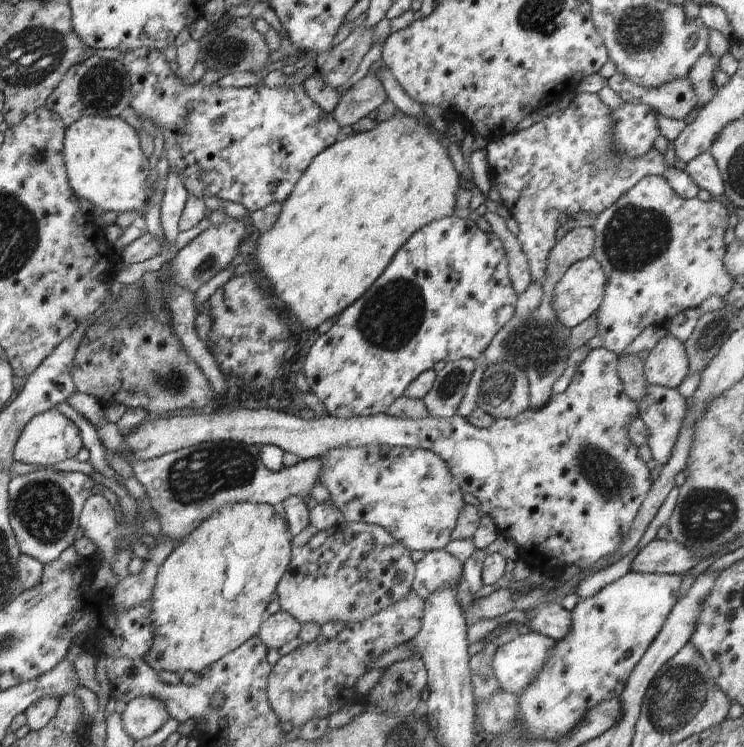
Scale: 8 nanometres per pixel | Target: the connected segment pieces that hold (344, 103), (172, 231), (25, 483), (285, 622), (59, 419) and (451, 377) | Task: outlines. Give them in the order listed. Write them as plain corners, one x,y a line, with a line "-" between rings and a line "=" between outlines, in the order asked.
367,74
339,98
339,103
332,112
333,117
341,127
352,126
376,110
386,99
383,84
378,78
=
169,169
169,175
163,188
163,201
161,202
160,222
167,236
167,240
173,243
178,233
178,221
180,220
183,208
188,200
188,192
180,180
179,174
=
52,468
27,473
25,475
15,475
10,479
8,485
9,519
11,529
15,534
21,553
36,558
40,562
46,563
55,561
64,550
73,546
75,542
74,534
79,527
79,516
84,503
90,496
90,490
96,484
92,476
81,472
62,472
=
280,610
262,621
256,636
269,649
279,649
290,640
297,643
300,629
301,623
288,612
=
50,409
33,416
22,429
13,450
13,460
24,464
50,466
62,462
66,458
75,458
83,447
81,430
65,414
56,409
=
463,358
446,363
437,372
434,386
422,400
430,416
446,418
456,415
475,366
475,361

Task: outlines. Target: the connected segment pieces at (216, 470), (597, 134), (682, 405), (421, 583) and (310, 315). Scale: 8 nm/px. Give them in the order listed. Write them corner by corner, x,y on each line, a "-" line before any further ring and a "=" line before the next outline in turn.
232,441
206,442
152,460
126,459
133,468
136,480
146,489
152,509
160,520
160,532
155,538
155,546
149,548
149,557
142,559
144,568
137,575
129,574
108,588
110,598
107,604
112,610
114,607
126,610
152,599
154,577
175,549
175,541
186,538
211,512
232,503
253,502
274,506
294,495
302,498
311,496
312,488
319,483
322,470
320,457
300,460
292,467
274,472
264,466
258,447
=
596,93
575,94
569,106
564,110
558,109
526,129
490,141
485,149
487,150
491,183
498,190
498,194
511,216
518,222
518,242
528,259
532,280
540,284
545,275
548,253
557,243
556,230
560,230
560,214
567,214
568,218
572,218
582,211
599,215
637,182
640,182
640,179
648,175
665,178
676,194
680,195
680,198
694,198
698,196
701,189
686,171
668,166
665,156
654,147
642,157
618,154
613,149
611,110
604,105
=
646,383
638,407
639,417
647,428
647,444
653,459
664,466
671,457
687,411
686,398
678,389
=
445,549
430,551
415,564
411,588
424,601
443,587
458,590
462,585
463,564
=
396,110
396,113
392,115
388,120
379,122
375,127
372,127
369,131
363,132
363,133
352,133
351,135
344,135
342,138
339,138
334,144
331,144
326,150
323,150
320,154
317,154
313,159
312,162
308,165
308,168
304,171
304,174
302,175
302,178
298,180
296,183
296,186
294,187
294,190
290,193
290,196
281,204
281,211
280,216
278,217
278,220
276,221
276,224
265,233
258,234
258,244
257,244
257,250
254,256
254,261
256,264
255,269
258,267
262,269
262,272
266,274
266,278
268,279
268,282
274,286
274,294
280,298
280,300
284,301
284,304
288,307
288,310
290,310
290,315
294,314
295,318
294,321
296,322
296,318
298,322
300,322
306,330
309,330
314,328
318,328
322,322
325,320
328,320
328,318
332,318
332,316
336,316
336,314
340,314
347,306
350,306
353,302
356,302
357,298
360,298
366,290
368,290
368,287
372,286
373,282
376,282
376,279
386,270
386,267
388,264
391,263
392,257
394,254
396,254
401,246
404,246
404,243
417,231
421,228
424,228
427,224
430,224
431,222
449,217
452,215
452,212
454,212
454,206
456,206
456,192
461,188
459,183
460,182
461,175
459,172
455,169
455,166
453,165
453,160
451,159
451,156
449,155
449,152
447,151
447,148
439,141
439,138
437,137
437,134
424,122
421,121
418,117
413,117
407,114
404,114
398,110

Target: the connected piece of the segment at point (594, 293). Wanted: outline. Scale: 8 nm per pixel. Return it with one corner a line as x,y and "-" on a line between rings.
592,256
575,262
564,272
553,290
551,307
557,319
566,327
574,328
596,313
605,295
606,277
600,263

